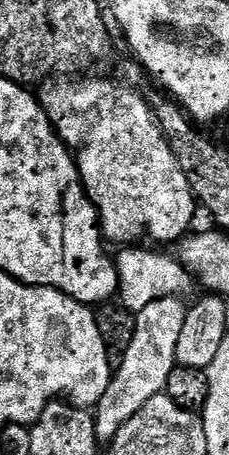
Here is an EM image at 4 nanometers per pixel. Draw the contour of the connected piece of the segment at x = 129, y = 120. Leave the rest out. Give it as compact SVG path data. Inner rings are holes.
M87 76L82 80L47 80L38 87L37 97L40 106L49 116L51 127L55 129L68 150L71 151L75 166L79 169L79 181L83 183L83 190L89 196L89 200L95 205L101 219L101 229L103 237L108 243L116 242L116 247L127 248L132 244L139 244L142 238L152 238L155 242L172 242L178 243L192 229L191 221L195 218L195 210L197 211L197 203L195 201L195 193L191 190L189 180L185 180L185 172L181 172L181 168L177 164L177 156L173 156L173 148L169 148L169 140L165 136L165 132L161 128L161 124L155 118L155 111L151 109L151 105L147 103L146 97L140 93L136 87L130 84L119 82L106 82L103 78L91 78L95 76Z

